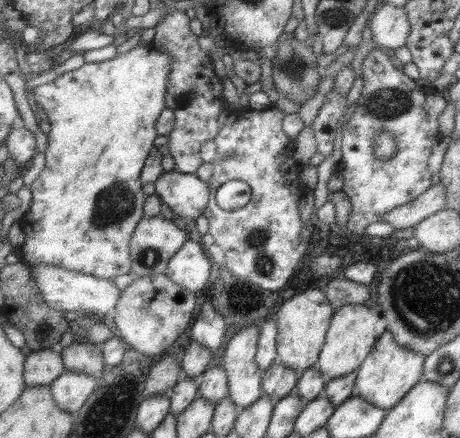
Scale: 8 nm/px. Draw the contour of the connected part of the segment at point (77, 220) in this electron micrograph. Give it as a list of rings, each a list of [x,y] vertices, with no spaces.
[[[137,43],[133,48],[124,52],[116,53],[111,59],[101,62],[84,63],[77,69],[62,73],[52,81],[35,86],[32,90],[34,102],[40,105],[45,112],[49,124],[47,135],[47,147],[45,150],[45,167],[29,186],[31,191],[31,203],[28,210],[19,221],[19,230],[24,234],[23,244],[17,248],[16,255],[27,267],[32,264],[50,264],[64,268],[68,272],[82,272],[82,274],[112,280],[115,276],[131,274],[130,251],[128,240],[136,228],[136,224],[143,217],[143,202],[147,197],[142,191],[143,182],[139,179],[142,165],[153,147],[152,140],[156,138],[156,119],[165,107],[165,90],[168,80],[169,68],[172,59],[164,49],[155,49],[151,43]]]

